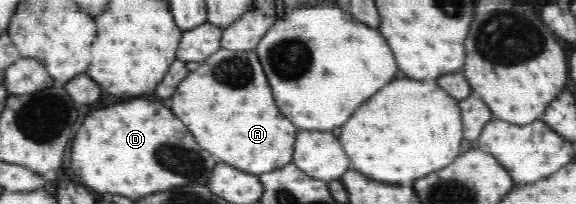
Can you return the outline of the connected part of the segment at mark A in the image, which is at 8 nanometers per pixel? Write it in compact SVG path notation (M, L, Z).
M221 46L218 52L199 64L198 69L189 72L184 82L178 85L177 92L168 104L196 142L210 154L218 156L222 162L253 175L264 175L290 164L300 129L280 112L255 49L240 52Z

